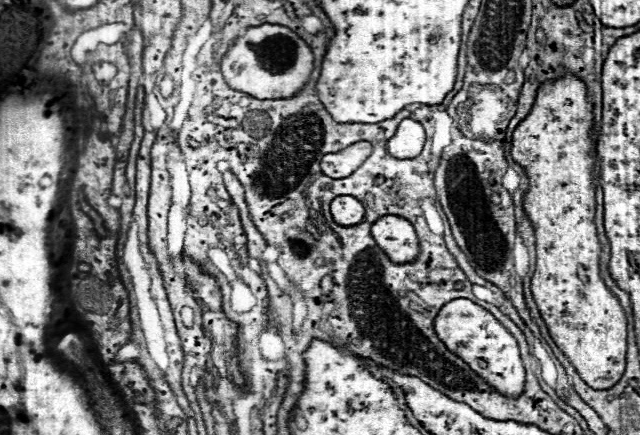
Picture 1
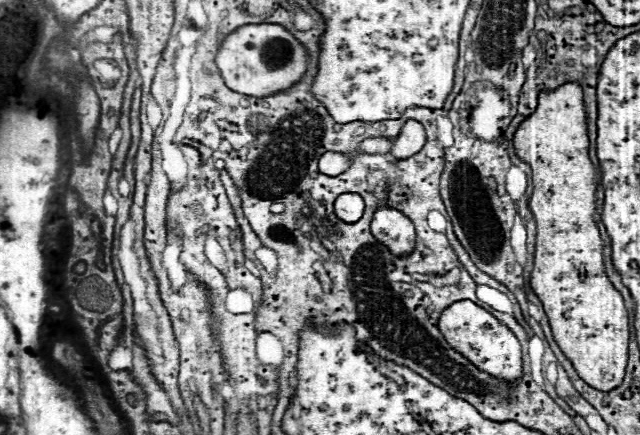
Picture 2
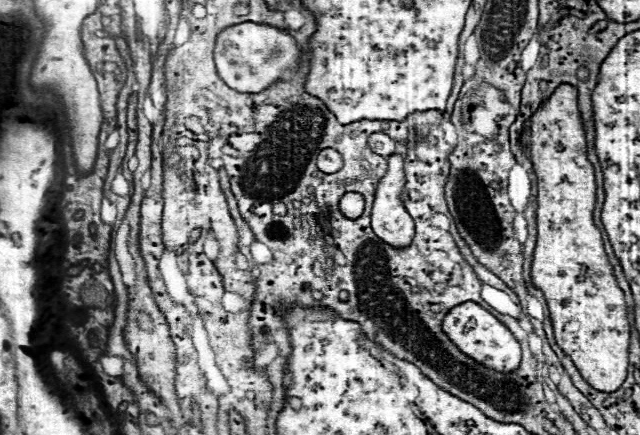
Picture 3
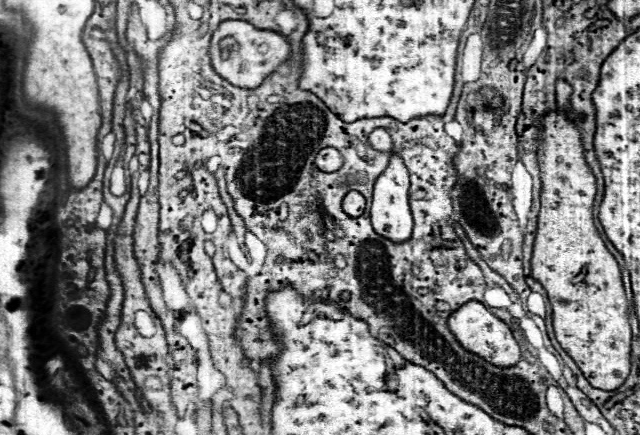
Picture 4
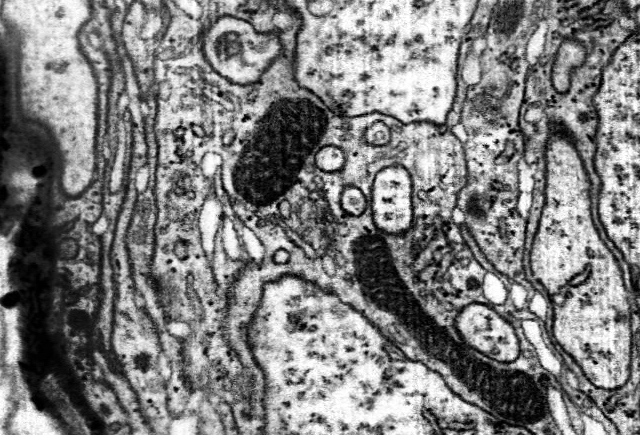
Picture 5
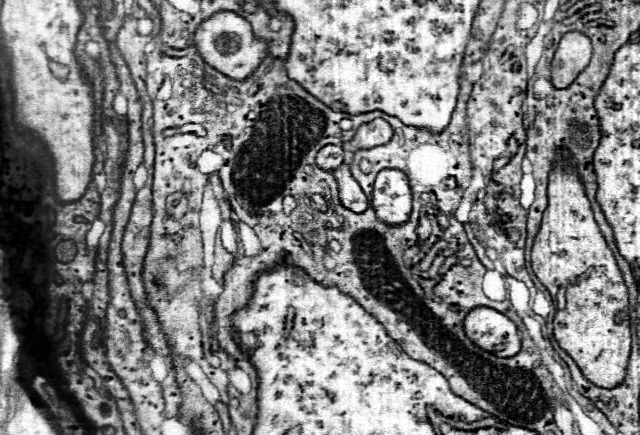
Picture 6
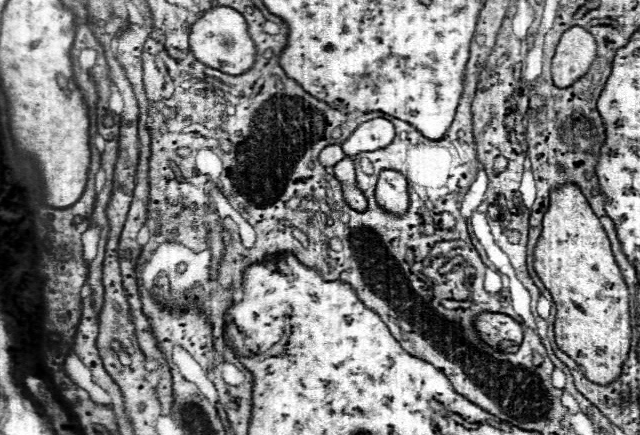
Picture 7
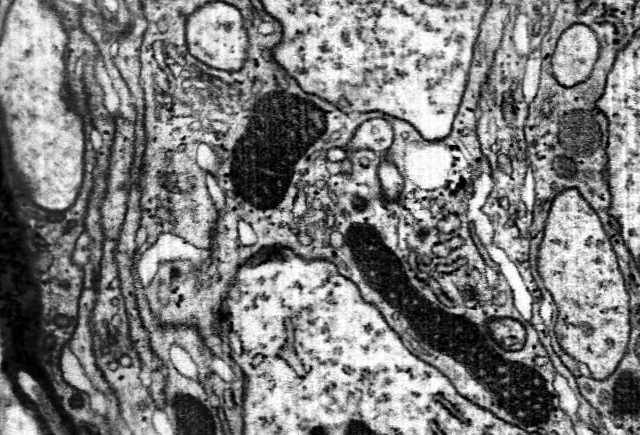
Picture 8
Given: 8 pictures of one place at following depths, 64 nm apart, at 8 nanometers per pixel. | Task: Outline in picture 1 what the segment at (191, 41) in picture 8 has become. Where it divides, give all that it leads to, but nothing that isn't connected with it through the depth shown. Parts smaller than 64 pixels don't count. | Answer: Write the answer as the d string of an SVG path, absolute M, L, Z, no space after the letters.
M262 24L250 26L242 36L234 40L234 44L222 56L220 68L226 84L232 90L250 94L260 100L268 100L290 98L300 92L314 68L312 62L312 50L298 34L280 24Z

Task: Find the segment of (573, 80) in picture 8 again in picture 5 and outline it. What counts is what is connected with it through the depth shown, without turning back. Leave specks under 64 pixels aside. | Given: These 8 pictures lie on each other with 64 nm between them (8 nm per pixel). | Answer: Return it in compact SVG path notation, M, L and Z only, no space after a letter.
M570 38L562 42L558 56L554 60L554 70L552 70L552 82L558 92L568 90L572 70L582 65L585 57L586 50L580 42Z

